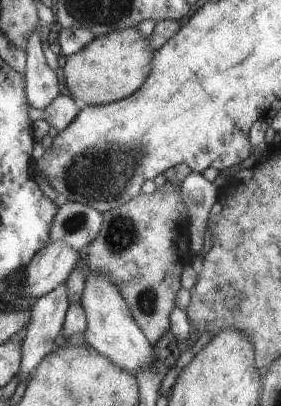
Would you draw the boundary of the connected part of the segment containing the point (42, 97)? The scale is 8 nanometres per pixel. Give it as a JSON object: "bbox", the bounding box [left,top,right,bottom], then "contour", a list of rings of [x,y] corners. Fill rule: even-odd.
{"bbox":[22,29,59,109],"contour":[[[39,29],[33,31],[25,46],[26,60],[22,67],[25,74],[25,99],[29,107],[43,109],[59,95],[59,79],[55,71],[47,65],[39,42]]]}

